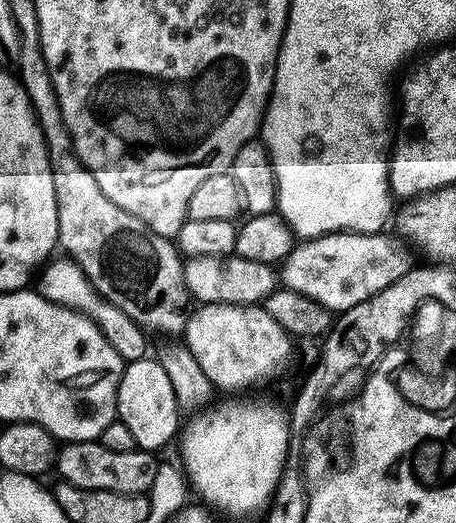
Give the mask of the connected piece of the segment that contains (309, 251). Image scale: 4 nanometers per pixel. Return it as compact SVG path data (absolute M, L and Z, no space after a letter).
M332 232L328 236L307 239L293 247L292 253L283 261L283 283L336 314L358 306L358 302L386 290L386 286L398 282L398 278L414 267L412 256L408 253L409 245L403 239L395 240L384 235Z

